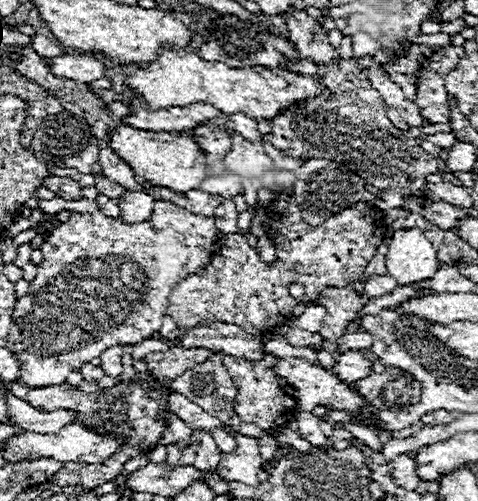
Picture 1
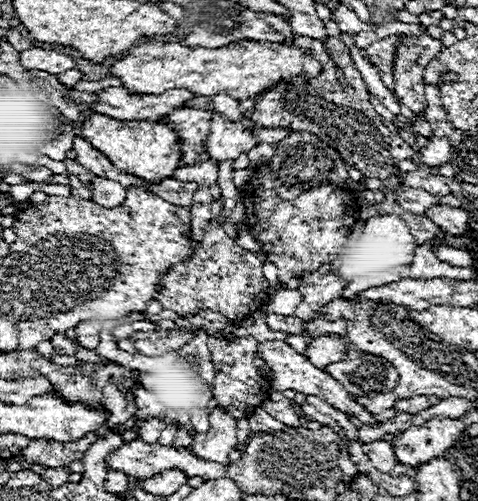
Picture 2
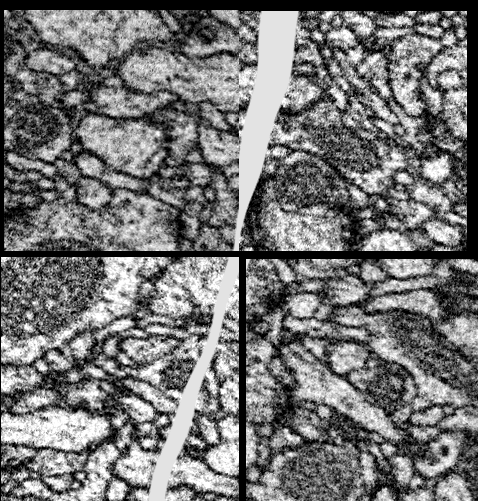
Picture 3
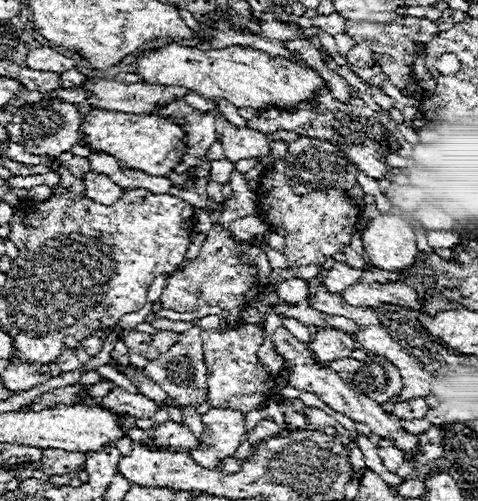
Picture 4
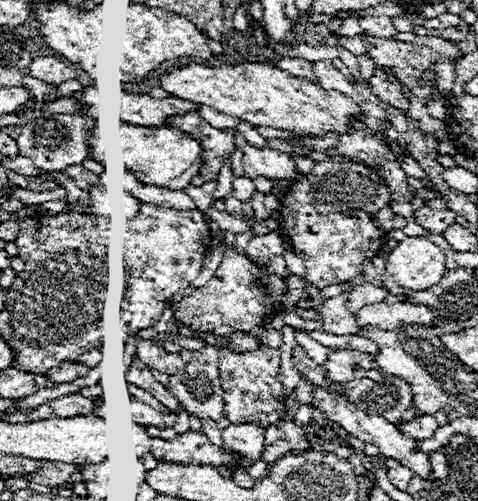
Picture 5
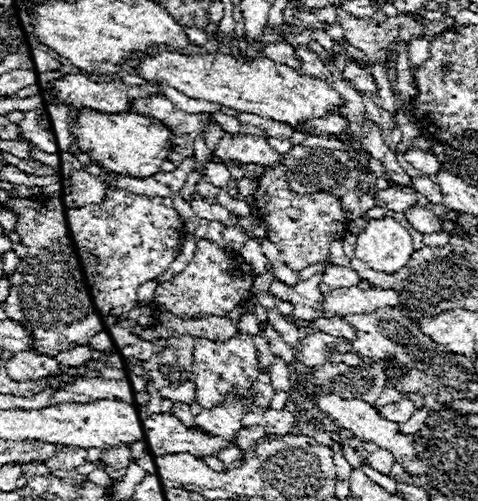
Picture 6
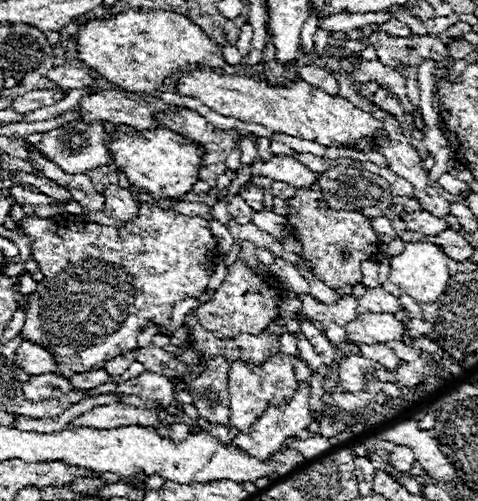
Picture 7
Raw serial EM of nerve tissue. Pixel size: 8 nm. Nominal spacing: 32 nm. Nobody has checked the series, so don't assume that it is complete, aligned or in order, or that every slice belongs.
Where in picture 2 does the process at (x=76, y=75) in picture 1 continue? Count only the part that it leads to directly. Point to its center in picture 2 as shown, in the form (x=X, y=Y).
(x=51, y=61)

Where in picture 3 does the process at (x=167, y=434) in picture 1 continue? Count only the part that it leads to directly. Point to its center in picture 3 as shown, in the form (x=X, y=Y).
(x=139, y=411)

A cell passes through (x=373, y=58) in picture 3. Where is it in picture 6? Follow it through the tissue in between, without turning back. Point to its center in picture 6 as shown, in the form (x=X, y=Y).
(x=356, y=76)

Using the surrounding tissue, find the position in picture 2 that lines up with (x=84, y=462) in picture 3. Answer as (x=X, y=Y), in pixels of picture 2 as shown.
(x=82, y=453)

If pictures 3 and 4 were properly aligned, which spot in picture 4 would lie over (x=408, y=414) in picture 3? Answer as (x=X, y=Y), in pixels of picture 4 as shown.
(x=394, y=405)

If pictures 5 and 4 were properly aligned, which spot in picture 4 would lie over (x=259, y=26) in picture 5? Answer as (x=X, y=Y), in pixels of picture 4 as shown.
(x=241, y=8)

